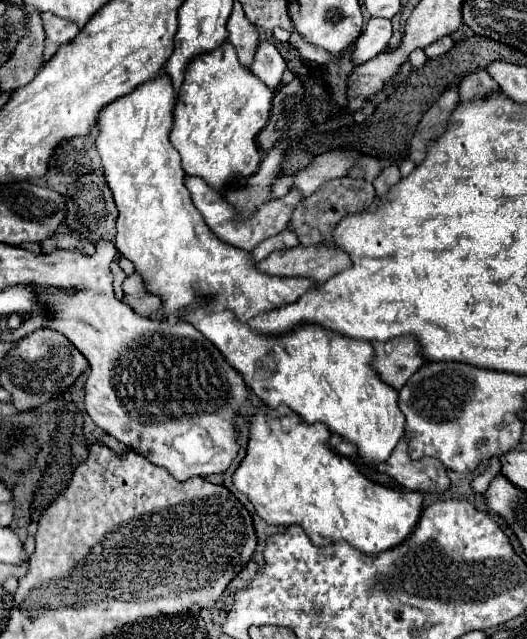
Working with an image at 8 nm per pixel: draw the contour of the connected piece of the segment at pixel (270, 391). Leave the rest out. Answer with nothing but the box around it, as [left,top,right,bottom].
[95,72,405,464]

